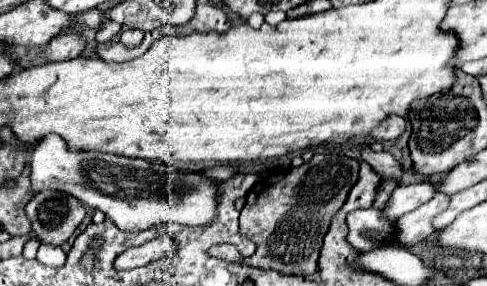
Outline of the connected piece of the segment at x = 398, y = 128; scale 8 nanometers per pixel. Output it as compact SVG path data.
M389 116L387 124L383 124L383 128L379 128L379 132L375 132L375 140L397 140L405 130L405 120L399 116Z

